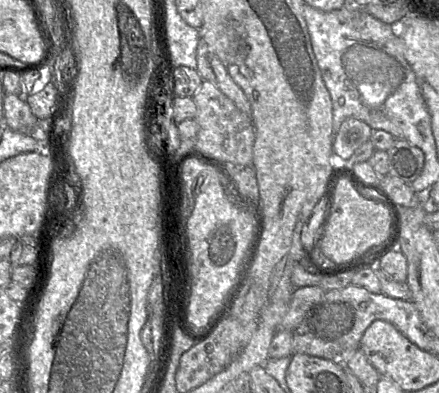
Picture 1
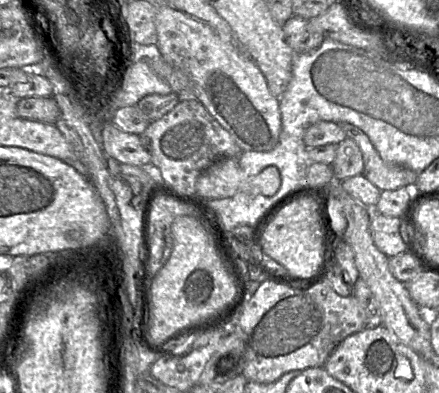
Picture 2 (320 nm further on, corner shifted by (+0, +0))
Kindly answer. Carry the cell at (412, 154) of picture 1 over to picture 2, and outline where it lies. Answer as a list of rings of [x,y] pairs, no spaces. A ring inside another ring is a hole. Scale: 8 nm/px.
[[[346,122],[337,124],[360,148],[364,162],[363,175],[380,191],[415,185],[417,172],[384,161],[369,137],[360,128]]]

